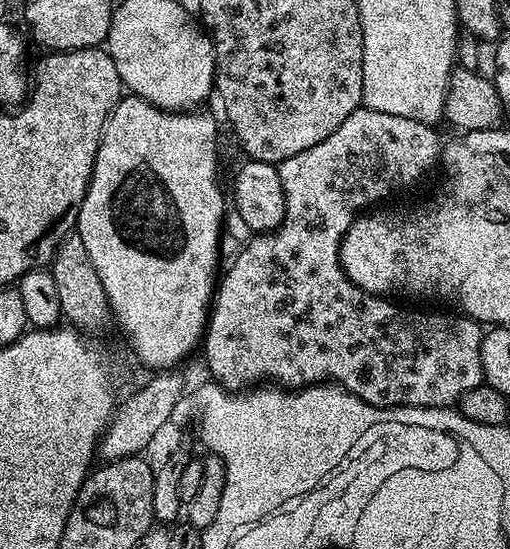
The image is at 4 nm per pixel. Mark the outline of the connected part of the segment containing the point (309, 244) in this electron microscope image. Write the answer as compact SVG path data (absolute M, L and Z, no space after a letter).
M362 105L362 106L360 106L360 107L358 107L358 108L357 108L357 110L356 110L356 111L352 111L352 113L350 113L350 114L349 114L349 116L348 116L348 117L347 117L347 121L343 121L343 125L339 125L339 129L335 129L335 133L331 133L331 137L323 137L323 141L319 141L319 145L311 145L311 149L303 149L303 153L295 153L295 157L287 157L287 161L283 161L283 162L282 162L282 163L280 163L280 165L279 165L279 166L278 166L278 167L277 167L277 172L278 172L278 173L279 173L279 181L283 181L283 189L284 189L284 190L285 190L285 219L284 219L284 220L283 220L283 221L282 221L282 223L280 223L280 224L279 224L279 225L278 225L278 227L277 227L277 228L276 228L276 229L275 229L275 230L274 230L274 231L267 231L267 232L264 232L264 233L257 233L257 234L254 234L254 235L253 235L253 236L252 236L252 238L253 238L253 240L251 240L251 241L250 241L250 243L249 243L249 244L247 244L247 245L246 245L246 247L245 247L245 248L243 248L243 249L242 249L242 251L241 251L241 252L239 252L239 253L238 253L238 255L237 255L237 256L235 256L235 257L234 257L234 259L233 259L233 264L231 264L231 265L230 265L230 267L229 267L229 272L227 272L227 273L226 273L226 275L225 275L225 272L224 272L224 274L222 274L222 275L221 275L221 276L220 276L220 279L219 279L219 282L218 282L218 283L217 283L217 284L216 284L216 287L215 287L215 294L214 294L214 296L213 296L213 301L212 301L212 304L211 304L211 314L210 314L210 317L209 317L209 321L208 321L208 324L207 324L207 326L206 326L206 329L205 329L205 334L204 334L204 336L203 336L203 351L204 351L204 347L205 347L205 363L206 363L206 365L207 365L207 366L209 366L209 371L210 371L210 373L211 373L211 374L213 374L213 375L210 375L210 376L212 376L212 378L213 378L213 379L214 379L214 380L216 380L216 382L218 382L218 383L220 383L220 384L221 384L221 386L222 386L222 387L224 387L224 388L225 388L225 390L227 390L227 391L236 391L236 392L238 392L238 393L240 393L240 392L242 392L242 391L244 391L244 390L246 390L246 389L249 389L249 388L252 388L252 387L253 387L253 386L254 386L254 385L261 385L261 384L264 384L264 383L265 383L265 382L266 382L266 381L268 381L268 382L269 382L269 383L270 383L270 384L273 384L273 385L276 385L276 386L279 386L279 387L284 387L284 388L286 388L286 389L296 389L296 388L299 388L299 387L310 387L310 386L311 386L311 385L312 385L312 384L313 384L313 383L323 383L323 382L326 382L326 381L332 381L332 382L334 382L334 383L336 383L336 384L337 384L337 386L338 386L338 387L342 387L342 388L343 388L343 389L347 389L347 390L348 390L348 391L350 391L350 392L351 392L351 393L352 393L352 395L354 395L354 396L355 396L355 397L359 397L359 398L360 398L360 399L362 399L362 400L363 400L363 401L367 401L367 402L368 402L368 403L370 403L370 404L371 404L371 405L375 405L375 406L376 406L376 407L453 407L453 406L454 406L454 404L456 404L456 403L457 403L457 402L458 402L458 401L459 401L459 400L461 400L461 399L462 399L462 397L463 397L463 396L465 396L465 395L466 395L466 394L467 394L467 393L468 393L468 392L469 392L469 391L470 391L470 390L471 390L471 389L475 389L475 388L476 388L476 387L477 387L477 386L479 386L479 385L480 385L480 383L481 383L481 382L482 382L482 381L483 381L483 361L482 361L482 360L481 360L481 337L482 337L482 334L483 334L483 327L482 327L482 324L480 324L480 323L478 323L478 322L477 322L477 320L475 320L475 319L471 319L471 318L469 318L469 316L468 316L468 315L466 315L466 314L464 314L464 313L456 313L456 314L457 314L457 315L440 315L440 313L439 313L439 312L437 312L437 311L433 311L433 312L431 312L431 313L430 313L430 315L428 315L428 313L427 313L427 312L425 312L425 311L404 311L404 309L403 309L403 308L401 308L401 307L396 307L396 305L395 305L395 304L393 304L393 303L396 303L396 302L394 302L394 300L393 300L393 299L392 299L392 298L389 298L389 297L382 297L382 296L379 296L379 295L372 295L372 294L371 294L371 293L369 293L369 292L367 292L367 291L364 291L364 290L363 290L363 289L361 289L361 288L360 288L360 287L359 287L359 285L355 285L355 284L354 284L354 283L353 283L353 282L352 282L352 281L350 281L350 280L349 280L349 277L348 277L348 275L347 275L347 273L346 273L346 272L345 272L345 269L344 269L344 267L343 267L343 265L342 265L342 264L341 264L341 242L342 242L342 241L343 241L343 239L344 239L344 237L345 237L345 234L346 234L346 233L347 233L347 229L348 229L348 228L349 228L349 227L350 227L350 226L351 226L351 225L352 225L352 224L353 224L353 221L354 221L354 219L356 219L356 218L357 218L357 216L358 216L358 214L359 214L359 212L360 212L360 211L361 211L361 210L362 210L362 209L369 209L369 208L372 208L372 207L373 207L373 206L374 206L374 205L377 205L377 204L373 204L373 205L372 205L372 203L377 203L377 202L379 202L379 201L380 201L380 199L385 199L385 198L387 198L387 197L388 197L388 195L393 195L393 194L395 194L395 193L396 193L396 191L401 191L401 190L403 190L403 189L404 189L404 187L413 187L413 186L415 186L415 185L416 185L416 183L417 183L417 182L419 182L419 181L420 181L420 179L421 179L421 178L423 178L423 177L424 177L424 175L425 175L425 174L427 174L427 173L428 173L428 171L429 171L429 170L431 170L431 169L432 169L432 167L433 167L433 170L434 170L434 168L436 168L436 167L437 167L437 166L438 166L438 163L439 163L439 160L440 160L440 158L441 158L441 148L442 148L442 146L443 146L443 139L440 139L440 137L439 137L439 136L437 136L437 131L436 131L436 130L437 130L437 129L438 129L438 128L437 128L437 127L436 127L436 126L433 126L433 125L430 125L430 124L427 124L427 123L420 123L420 122L419 122L419 121L415 121L415 120L414 120L414 119L412 119L412 118L411 118L411 117L395 117L395 116L394 116L394 115L392 115L392 114L391 114L391 113L379 113L379 112L378 112L378 111L372 111L372 110L371 110L371 108L370 108L370 107L367 107L367 106L364 106L364 105Z

